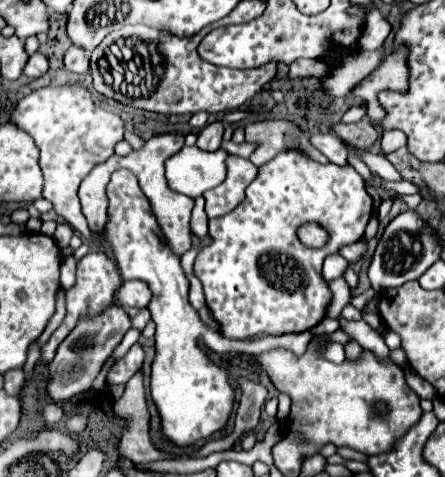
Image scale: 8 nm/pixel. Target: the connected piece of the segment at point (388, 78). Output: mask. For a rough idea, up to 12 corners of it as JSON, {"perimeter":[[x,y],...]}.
{"perimeter":[[408,52],[384,56],[382,64],[350,92],[368,102],[368,114],[384,114],[376,92],[408,88]]}

